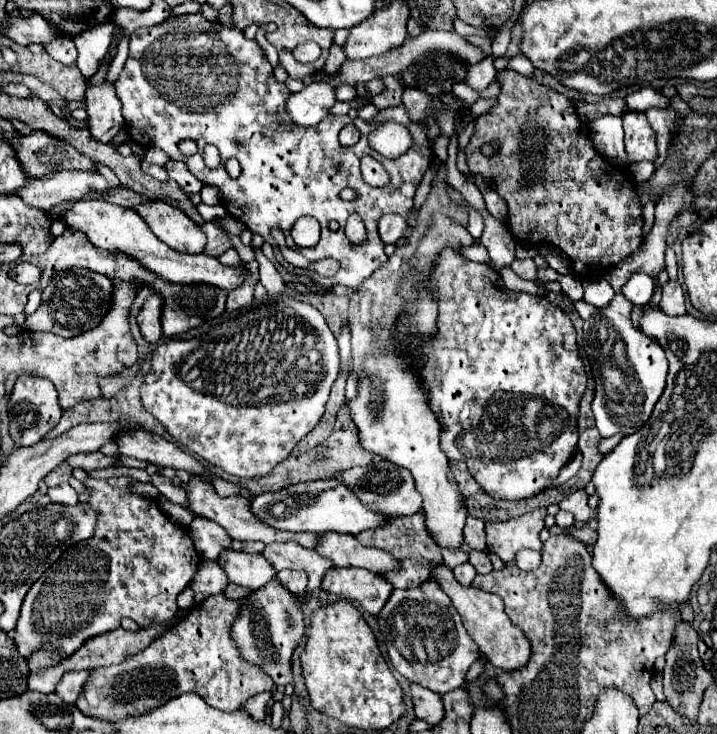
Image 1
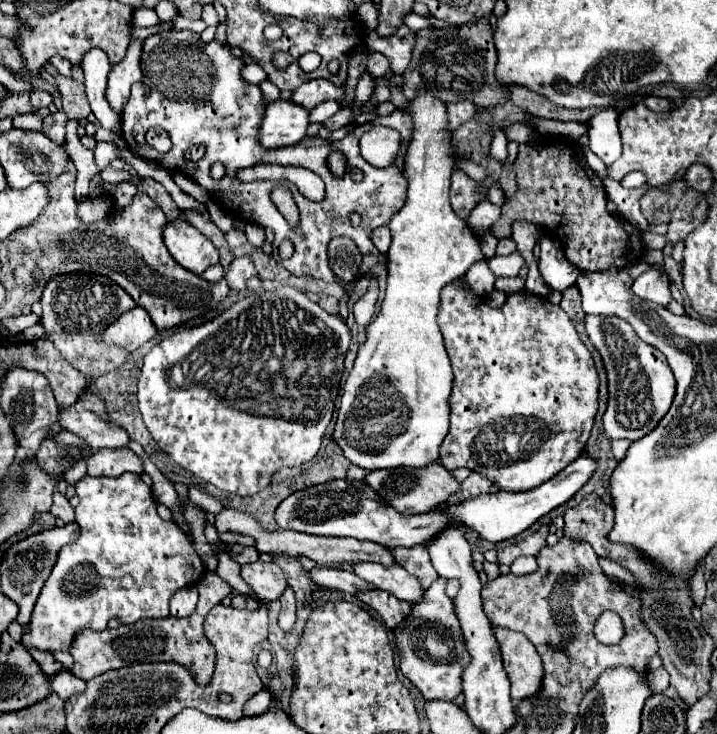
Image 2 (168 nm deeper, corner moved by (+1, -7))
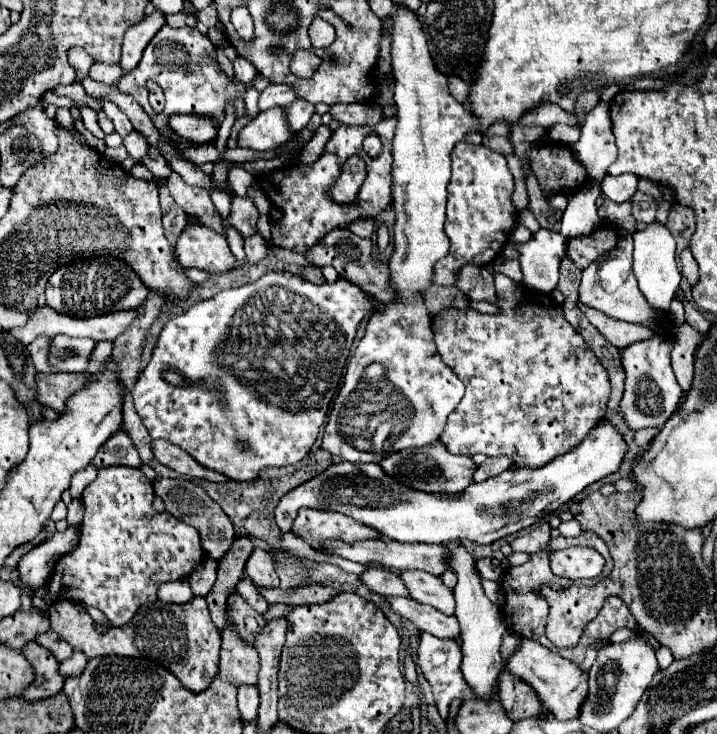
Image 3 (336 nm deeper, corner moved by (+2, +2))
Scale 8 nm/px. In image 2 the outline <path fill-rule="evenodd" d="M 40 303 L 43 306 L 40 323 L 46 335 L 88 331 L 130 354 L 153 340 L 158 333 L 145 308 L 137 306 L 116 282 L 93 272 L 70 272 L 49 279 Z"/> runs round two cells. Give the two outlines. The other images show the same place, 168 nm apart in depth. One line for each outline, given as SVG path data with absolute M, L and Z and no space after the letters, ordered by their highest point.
M70 272L58 274L54 278L49 279L49 282L47 282L43 290L40 303L41 306L43 306L40 323L46 335L51 334L51 332L55 334L72 334L88 331L91 334L99 336L102 331L105 331L106 327L111 326L119 316L137 307L133 298L130 298L129 294L127 294L121 286L118 286L116 282L110 281L109 278L93 272Z
M137 306L119 316L99 337L110 345L122 347L130 354L153 340L157 333L147 310Z

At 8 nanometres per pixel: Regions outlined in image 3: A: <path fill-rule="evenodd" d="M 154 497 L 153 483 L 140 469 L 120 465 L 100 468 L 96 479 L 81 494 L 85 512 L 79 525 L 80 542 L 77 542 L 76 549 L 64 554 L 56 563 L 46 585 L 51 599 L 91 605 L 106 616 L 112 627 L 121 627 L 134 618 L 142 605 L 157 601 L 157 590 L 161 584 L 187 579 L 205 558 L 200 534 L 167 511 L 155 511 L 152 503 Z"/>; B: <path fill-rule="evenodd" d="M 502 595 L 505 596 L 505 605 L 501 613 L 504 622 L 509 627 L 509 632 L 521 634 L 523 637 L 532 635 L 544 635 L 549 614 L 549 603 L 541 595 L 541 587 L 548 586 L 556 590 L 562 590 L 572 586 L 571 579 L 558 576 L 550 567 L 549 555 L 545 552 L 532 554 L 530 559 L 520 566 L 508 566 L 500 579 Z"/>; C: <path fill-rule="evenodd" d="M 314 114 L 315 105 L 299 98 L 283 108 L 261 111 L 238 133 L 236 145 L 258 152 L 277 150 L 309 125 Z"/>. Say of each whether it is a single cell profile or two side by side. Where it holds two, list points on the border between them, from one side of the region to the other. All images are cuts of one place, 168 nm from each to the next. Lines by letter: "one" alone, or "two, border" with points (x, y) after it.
A: one
B: one
C: two, border (283, 108), (282, 110), (286, 114), (287, 128), (292, 134)

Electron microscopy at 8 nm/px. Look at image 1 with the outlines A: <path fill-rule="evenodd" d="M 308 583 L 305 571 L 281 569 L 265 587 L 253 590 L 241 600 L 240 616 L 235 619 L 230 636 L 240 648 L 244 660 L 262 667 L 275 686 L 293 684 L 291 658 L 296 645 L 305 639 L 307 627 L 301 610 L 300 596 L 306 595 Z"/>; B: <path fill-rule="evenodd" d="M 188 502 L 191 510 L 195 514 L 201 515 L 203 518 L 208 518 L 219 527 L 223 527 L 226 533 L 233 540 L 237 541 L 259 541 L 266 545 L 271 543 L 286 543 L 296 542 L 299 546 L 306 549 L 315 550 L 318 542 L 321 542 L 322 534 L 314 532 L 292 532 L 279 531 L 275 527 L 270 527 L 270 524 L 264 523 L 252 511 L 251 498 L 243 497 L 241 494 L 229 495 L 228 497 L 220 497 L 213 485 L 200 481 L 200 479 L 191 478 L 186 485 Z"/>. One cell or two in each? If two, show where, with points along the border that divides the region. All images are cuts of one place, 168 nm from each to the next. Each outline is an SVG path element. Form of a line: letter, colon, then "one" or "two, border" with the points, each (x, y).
A: two, border (275, 579), (291, 593), (299, 597)
B: one

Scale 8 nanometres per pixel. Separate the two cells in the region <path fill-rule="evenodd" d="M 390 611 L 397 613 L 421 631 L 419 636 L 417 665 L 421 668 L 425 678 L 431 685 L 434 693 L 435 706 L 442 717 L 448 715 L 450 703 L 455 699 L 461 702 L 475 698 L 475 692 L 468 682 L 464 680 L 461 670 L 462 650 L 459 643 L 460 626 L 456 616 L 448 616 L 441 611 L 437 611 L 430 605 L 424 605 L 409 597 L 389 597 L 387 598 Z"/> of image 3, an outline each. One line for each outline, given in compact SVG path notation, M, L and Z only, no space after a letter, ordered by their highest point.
M409 597L387 598L390 611L397 613L421 632L441 639L459 640L460 626L456 616L448 616L430 605L424 605Z
M421 632L419 639L417 665L432 687L438 713L442 717L446 717L452 701L459 699L464 702L476 697L472 687L464 680L461 670L463 658L461 643L459 643L459 640L441 639L426 632Z

